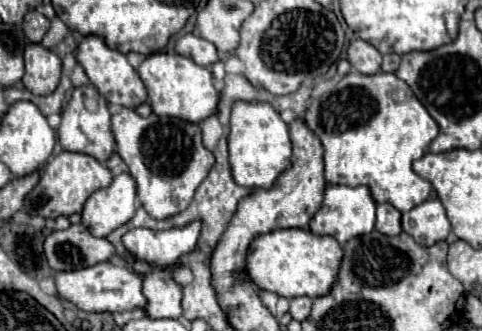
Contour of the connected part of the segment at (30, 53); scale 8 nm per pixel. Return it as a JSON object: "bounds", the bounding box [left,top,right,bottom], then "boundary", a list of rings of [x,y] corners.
{"bounds":[22,43,62,95],"boundary":[[[28,43],[24,49],[26,73],[22,77],[24,87],[34,95],[50,95],[60,81],[62,63],[56,53],[42,45]]]}

